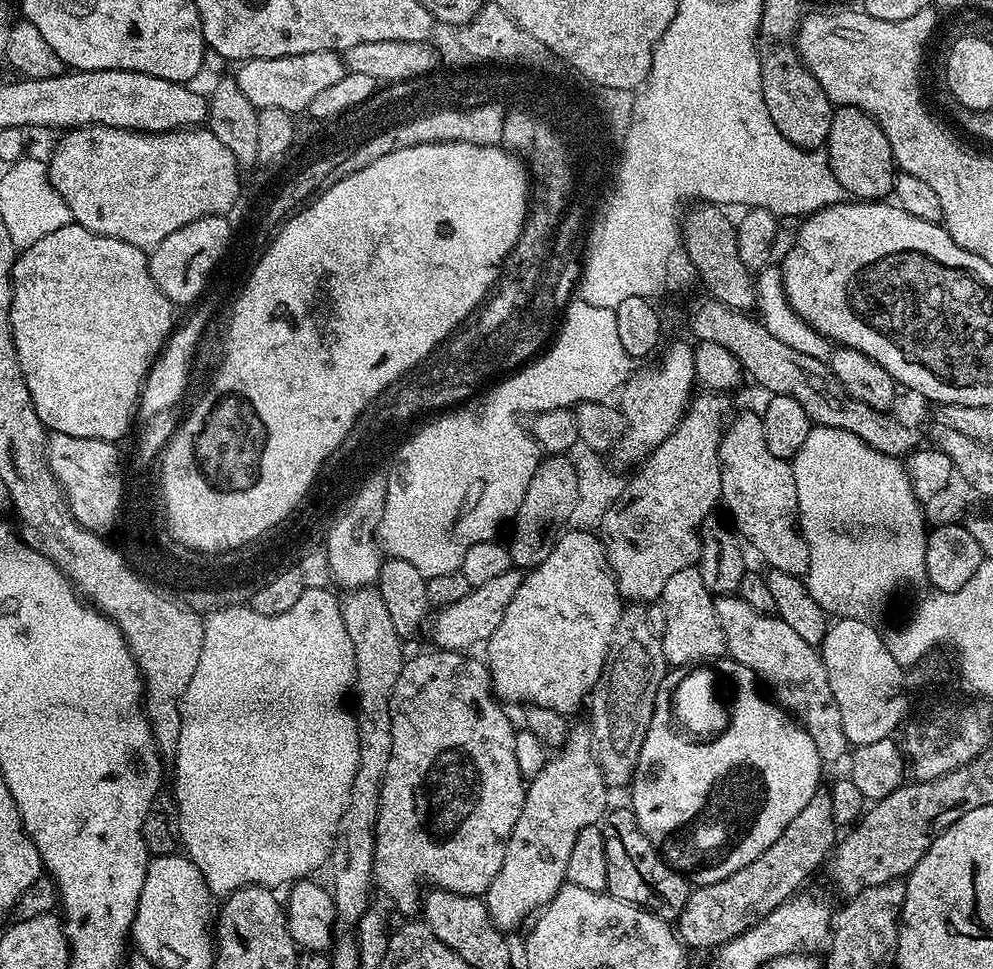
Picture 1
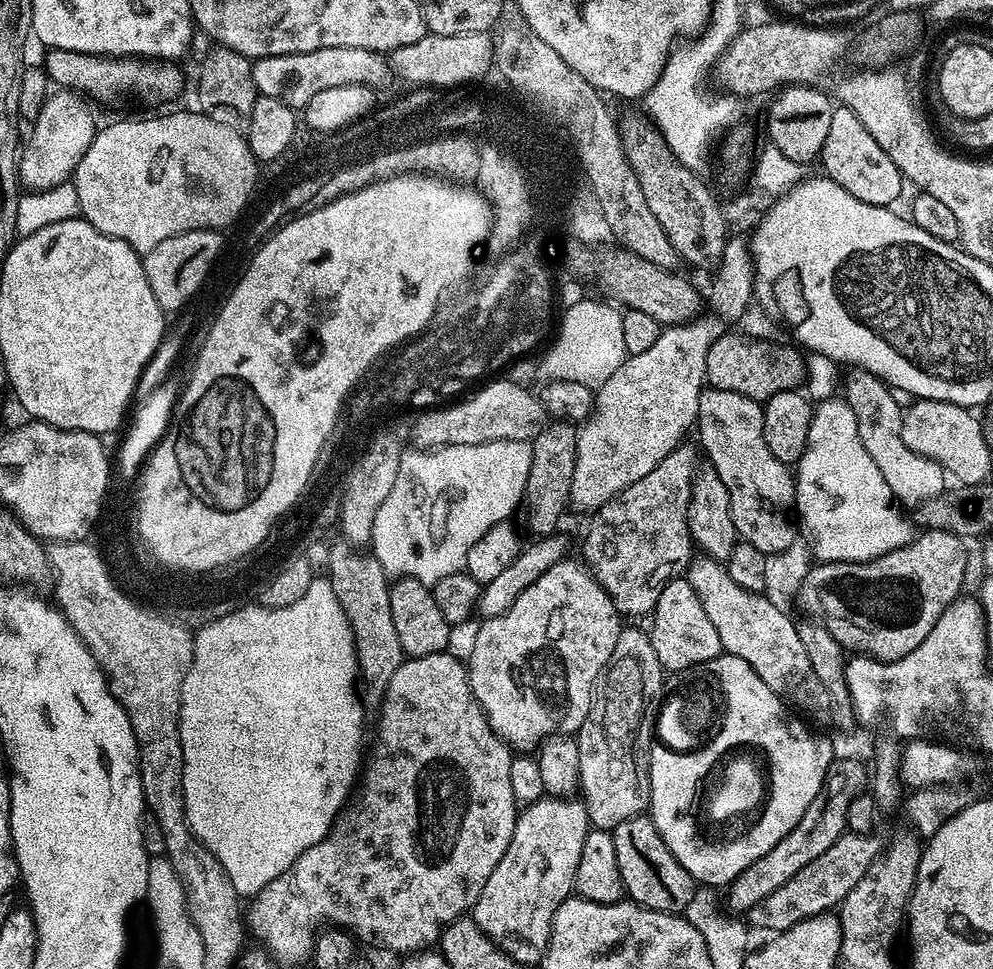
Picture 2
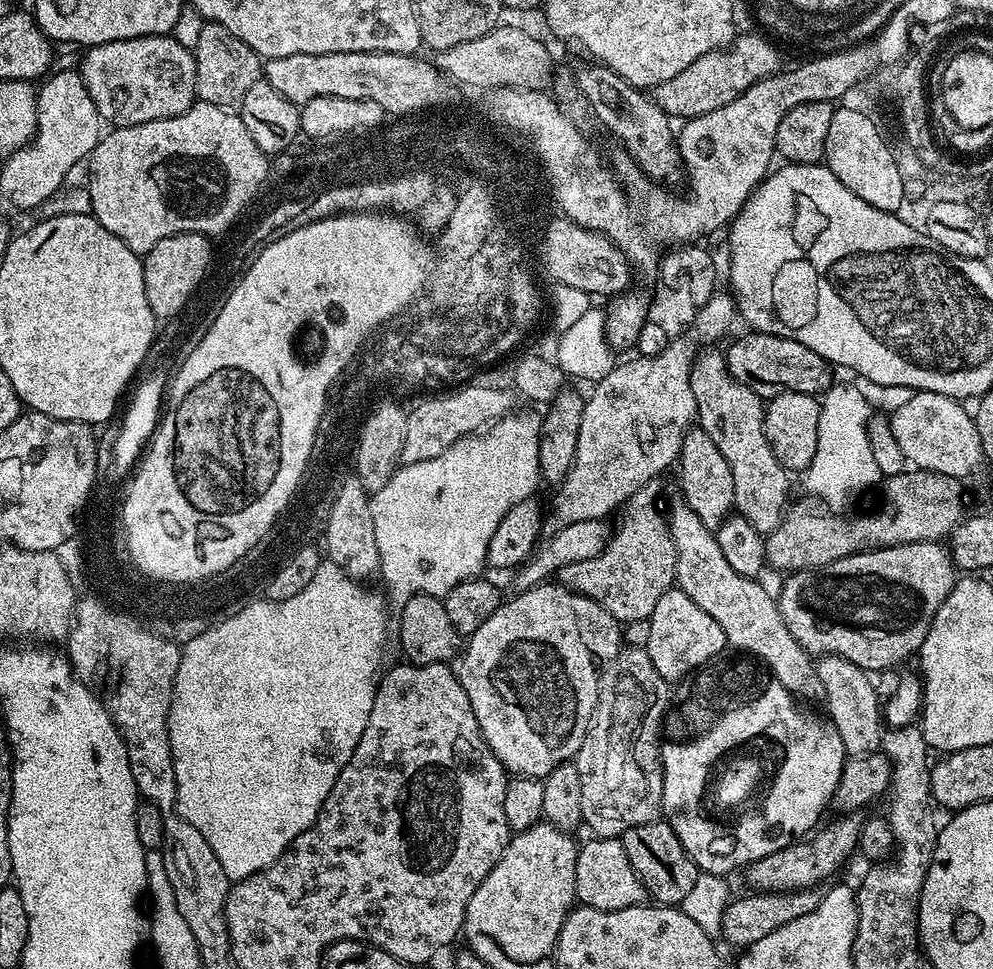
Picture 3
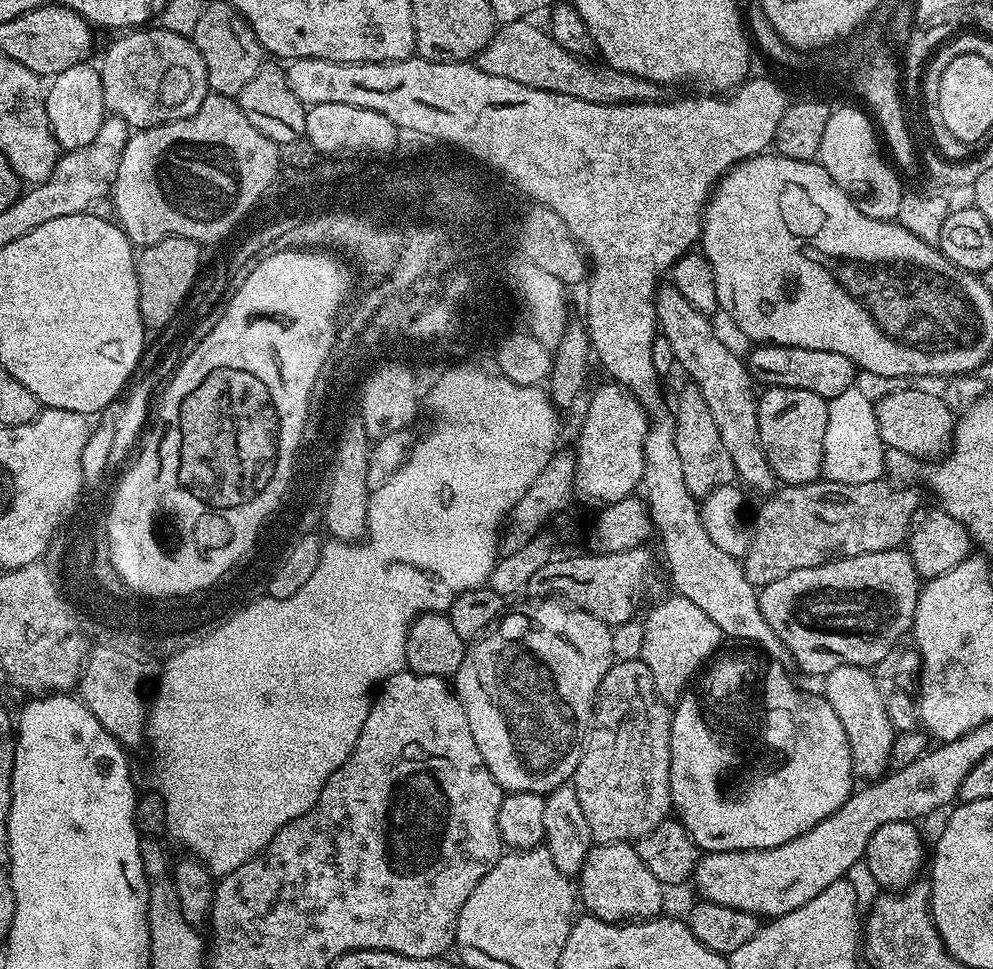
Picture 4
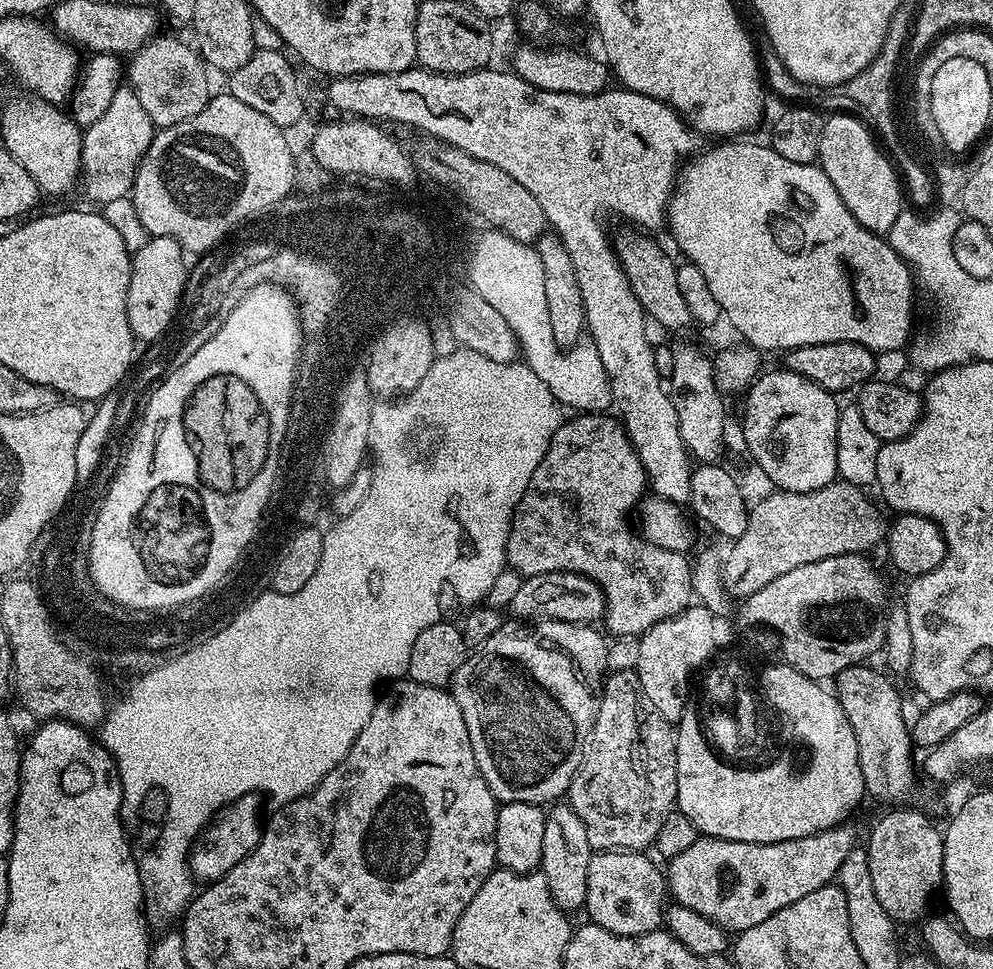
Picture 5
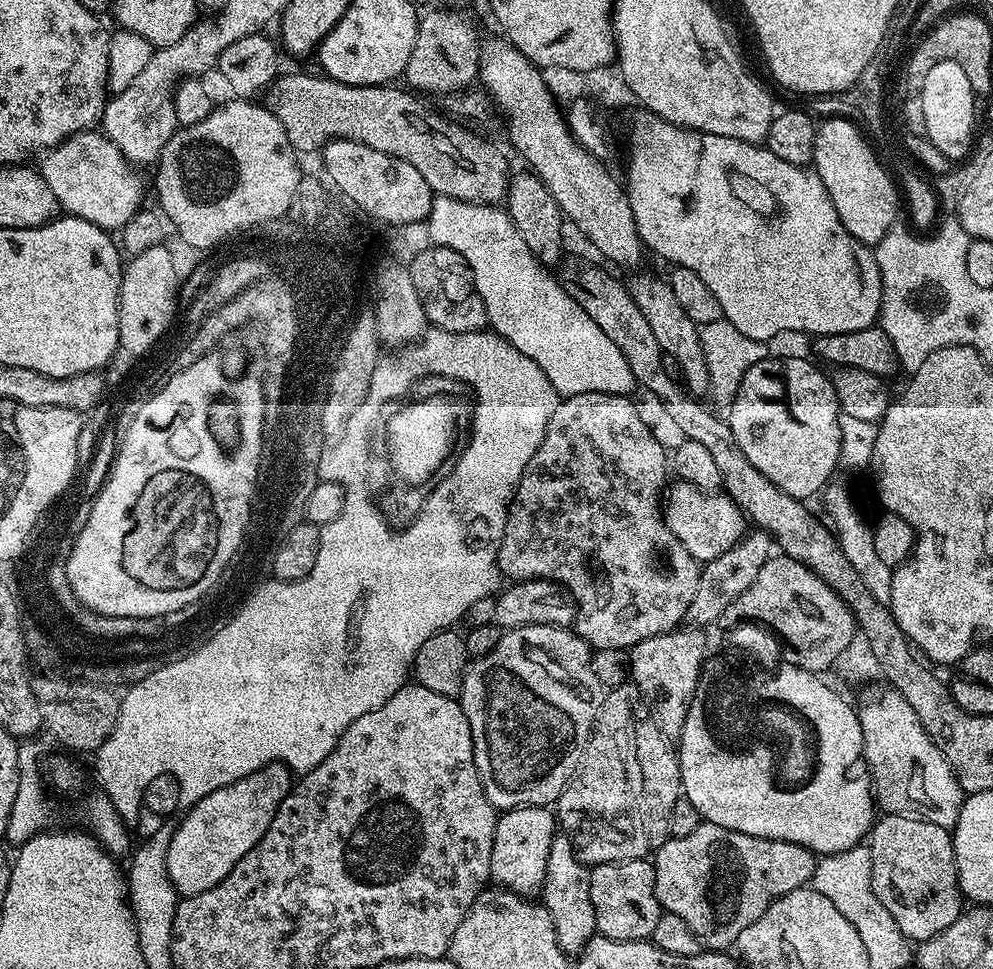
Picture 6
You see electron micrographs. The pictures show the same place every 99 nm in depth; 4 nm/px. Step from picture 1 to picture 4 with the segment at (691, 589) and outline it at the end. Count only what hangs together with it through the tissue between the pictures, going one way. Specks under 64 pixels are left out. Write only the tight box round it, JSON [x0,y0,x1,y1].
[639,594,722,706]

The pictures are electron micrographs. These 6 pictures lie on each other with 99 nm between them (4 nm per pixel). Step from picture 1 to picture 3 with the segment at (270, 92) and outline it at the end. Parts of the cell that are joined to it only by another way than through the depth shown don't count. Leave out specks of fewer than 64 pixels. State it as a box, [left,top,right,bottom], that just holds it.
[262,52,442,118]

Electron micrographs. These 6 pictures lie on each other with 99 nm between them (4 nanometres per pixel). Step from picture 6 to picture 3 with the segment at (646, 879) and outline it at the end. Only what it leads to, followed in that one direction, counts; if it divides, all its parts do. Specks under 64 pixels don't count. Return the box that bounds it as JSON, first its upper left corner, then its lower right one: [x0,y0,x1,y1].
[576,836,646,912]

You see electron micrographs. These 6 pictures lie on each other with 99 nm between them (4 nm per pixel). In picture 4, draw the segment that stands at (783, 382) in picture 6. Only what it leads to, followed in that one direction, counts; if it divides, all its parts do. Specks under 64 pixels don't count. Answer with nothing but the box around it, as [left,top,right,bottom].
[756,388,828,485]

